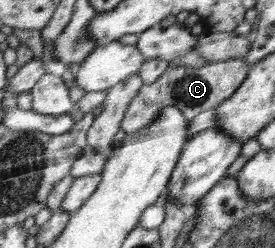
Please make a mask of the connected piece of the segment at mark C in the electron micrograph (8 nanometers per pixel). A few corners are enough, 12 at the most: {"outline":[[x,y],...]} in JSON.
{"outline":[[246,55],[201,68],[169,66],[143,85],[119,127],[147,129],[165,106],[188,120],[233,97]]}

